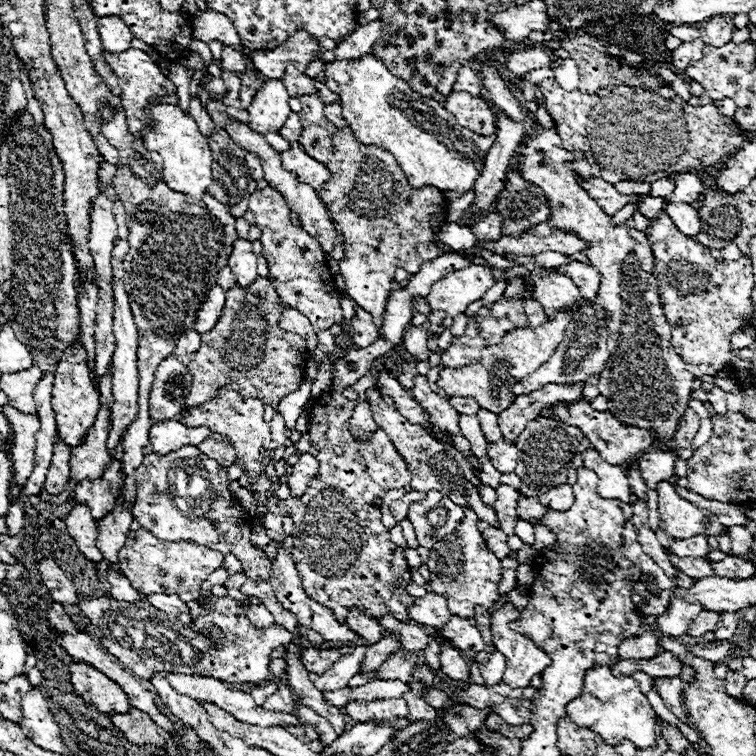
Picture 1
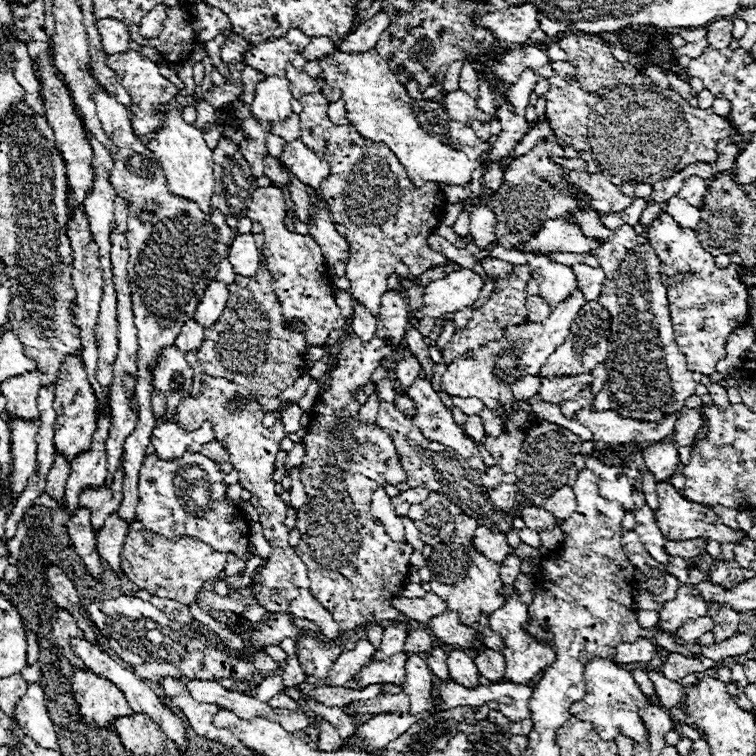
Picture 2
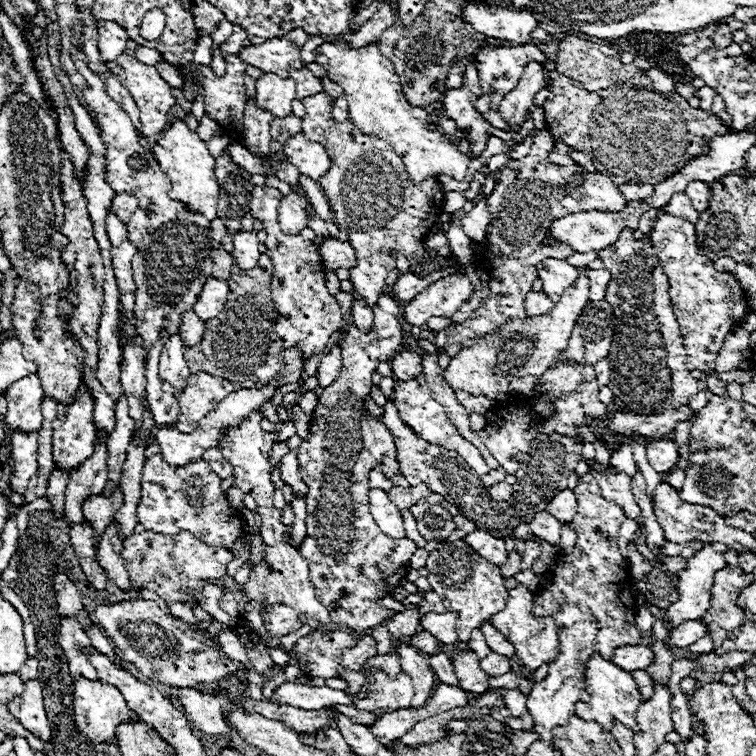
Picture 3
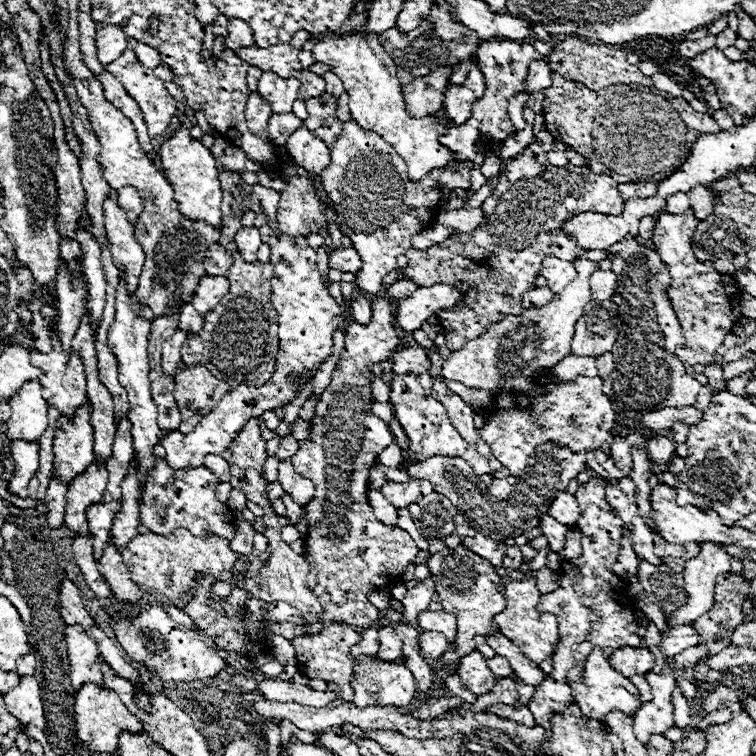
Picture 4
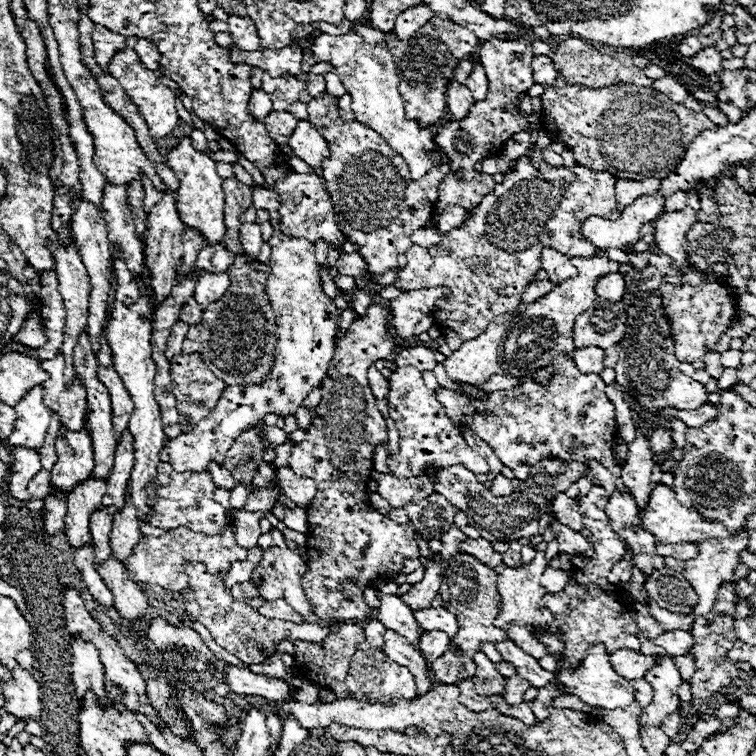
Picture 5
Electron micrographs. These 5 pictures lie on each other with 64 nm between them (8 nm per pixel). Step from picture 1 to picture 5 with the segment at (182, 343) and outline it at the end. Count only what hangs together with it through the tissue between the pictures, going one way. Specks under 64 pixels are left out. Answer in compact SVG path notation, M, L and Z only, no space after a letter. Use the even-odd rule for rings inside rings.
M188 296L188 300L184 302L184 306L180 310L180 320L188 322L188 324L198 324L202 320L202 308L196 304L194 296Z

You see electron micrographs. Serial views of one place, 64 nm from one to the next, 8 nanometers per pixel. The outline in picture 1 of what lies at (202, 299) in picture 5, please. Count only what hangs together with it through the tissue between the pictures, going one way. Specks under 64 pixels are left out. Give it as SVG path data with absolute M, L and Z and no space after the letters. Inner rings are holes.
M214 284L206 298L204 298L204 304L200 306L200 312L196 316L196 322L194 322L194 328L204 334L208 330L214 328L214 324L218 322L220 314L222 314L222 308L224 308L224 300L226 300L226 290L218 284Z

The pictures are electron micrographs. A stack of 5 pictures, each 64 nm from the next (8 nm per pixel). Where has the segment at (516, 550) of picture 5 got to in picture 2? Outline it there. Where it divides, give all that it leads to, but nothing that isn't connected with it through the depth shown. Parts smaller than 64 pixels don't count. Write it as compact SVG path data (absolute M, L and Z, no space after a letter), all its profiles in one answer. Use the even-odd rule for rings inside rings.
M510 554L502 564L500 564L500 578L504 580L504 586L506 584L512 584L516 580L516 576L520 574L520 558L516 554Z

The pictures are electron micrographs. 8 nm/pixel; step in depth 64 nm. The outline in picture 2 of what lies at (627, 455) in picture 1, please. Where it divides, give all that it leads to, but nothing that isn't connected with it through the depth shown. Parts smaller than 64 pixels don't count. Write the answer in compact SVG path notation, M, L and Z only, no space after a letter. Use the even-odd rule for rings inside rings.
M580 410L576 412L576 420L594 434L596 450L612 450L628 446L632 442L638 448L644 448L648 444L664 440L666 436L670 436L670 432L674 432L674 424L680 418L680 414L682 412L668 414L662 422L642 422L634 418L622 418L614 410Z

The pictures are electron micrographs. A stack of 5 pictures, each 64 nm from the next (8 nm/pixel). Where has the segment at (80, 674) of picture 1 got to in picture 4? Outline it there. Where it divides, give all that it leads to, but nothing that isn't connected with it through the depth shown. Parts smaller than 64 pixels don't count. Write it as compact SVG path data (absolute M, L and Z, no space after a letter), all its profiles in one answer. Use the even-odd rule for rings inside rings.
M84 684L84 688L80 688L80 692L76 694L74 712L76 712L78 738L82 740L82 744L86 744L86 748L90 752L96 752L96 754L118 752L118 736L124 730L128 730L132 734L142 732L140 720L134 714L128 712L128 708L118 698L118 694L112 692L112 690L108 690L108 688L100 690L96 684Z

